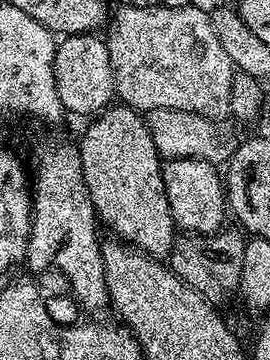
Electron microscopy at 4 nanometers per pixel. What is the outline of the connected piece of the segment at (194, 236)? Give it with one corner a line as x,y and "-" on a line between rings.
222,228
216,233
191,233
174,236
173,250
167,258
167,264
173,274
187,287
199,291
209,301
220,303
228,299
232,293
240,290
240,276
243,275
243,255
246,234
240,228

